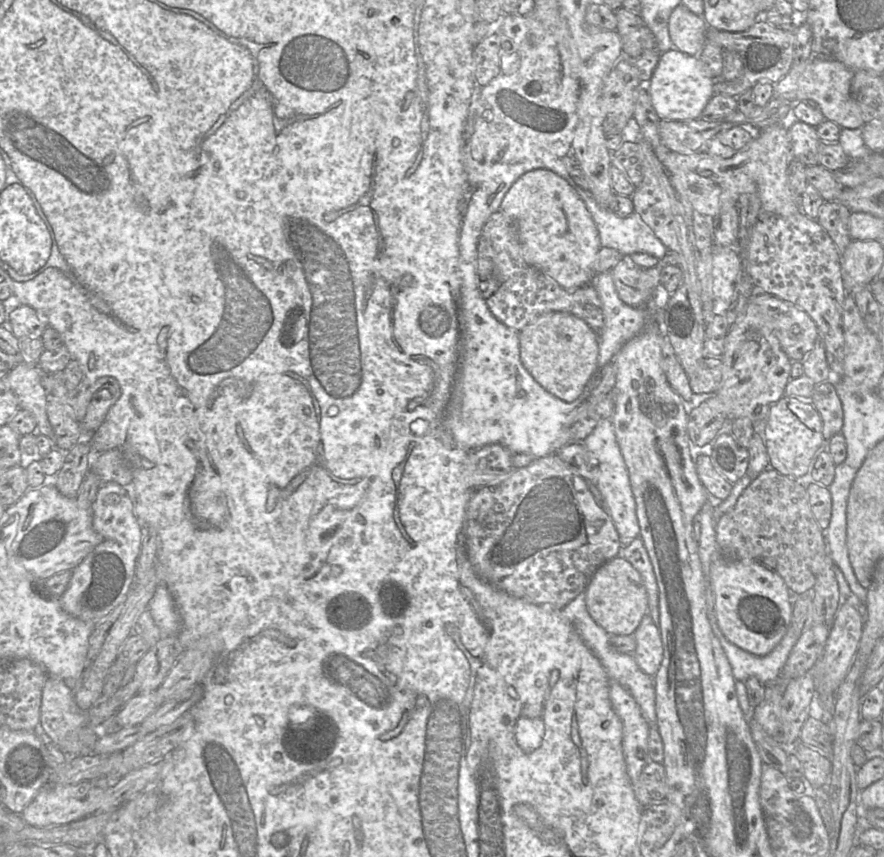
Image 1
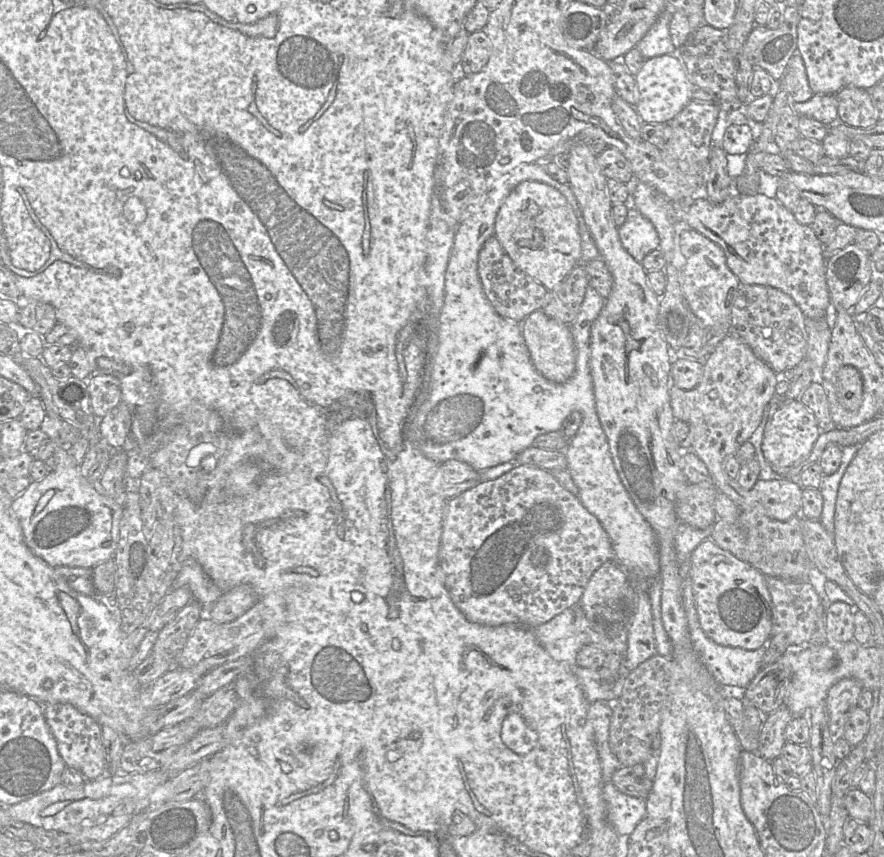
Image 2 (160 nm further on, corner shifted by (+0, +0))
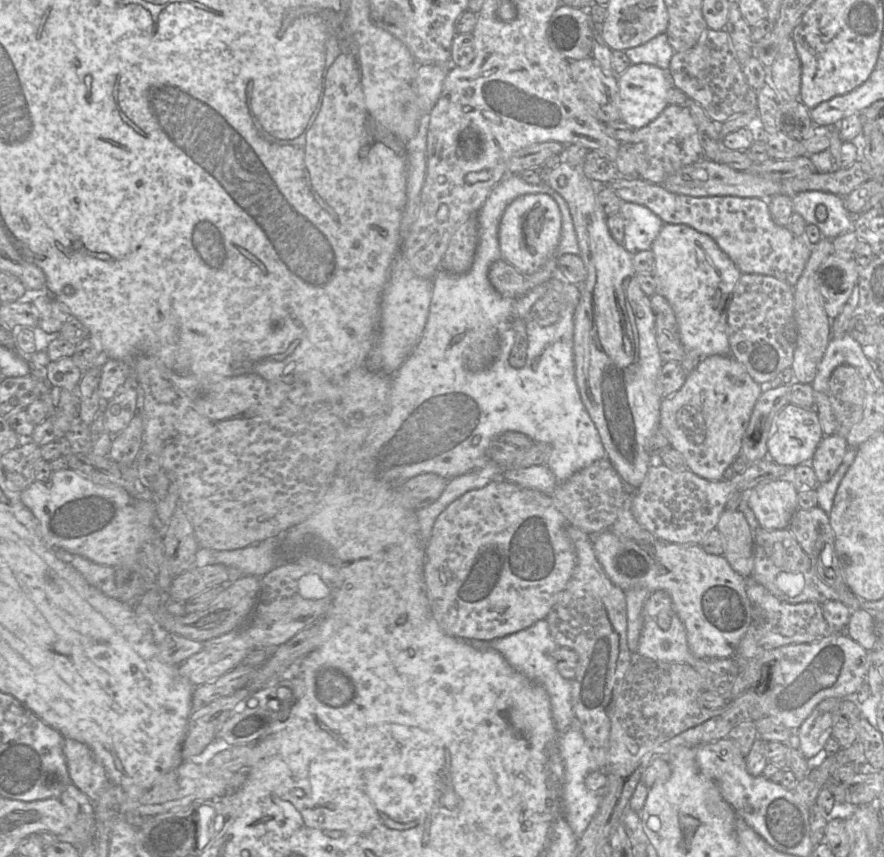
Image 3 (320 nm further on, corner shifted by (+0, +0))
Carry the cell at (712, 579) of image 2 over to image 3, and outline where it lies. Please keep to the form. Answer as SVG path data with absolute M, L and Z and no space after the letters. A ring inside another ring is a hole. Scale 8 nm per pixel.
M608 529L593 539L598 562L610 580L623 591L647 589L666 591L672 599L672 608L681 619L691 653L699 659L733 657L751 622L751 607L746 594L747 578L735 572L723 555L706 553L700 544L677 544L662 540L639 542L622 539Z

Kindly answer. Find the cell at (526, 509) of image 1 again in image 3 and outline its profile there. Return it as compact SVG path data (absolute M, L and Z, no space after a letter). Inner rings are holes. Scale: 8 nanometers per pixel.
M504 479L468 491L450 503L434 523L423 572L429 606L442 630L466 641L490 641L545 619L575 567L568 526L550 495Z

